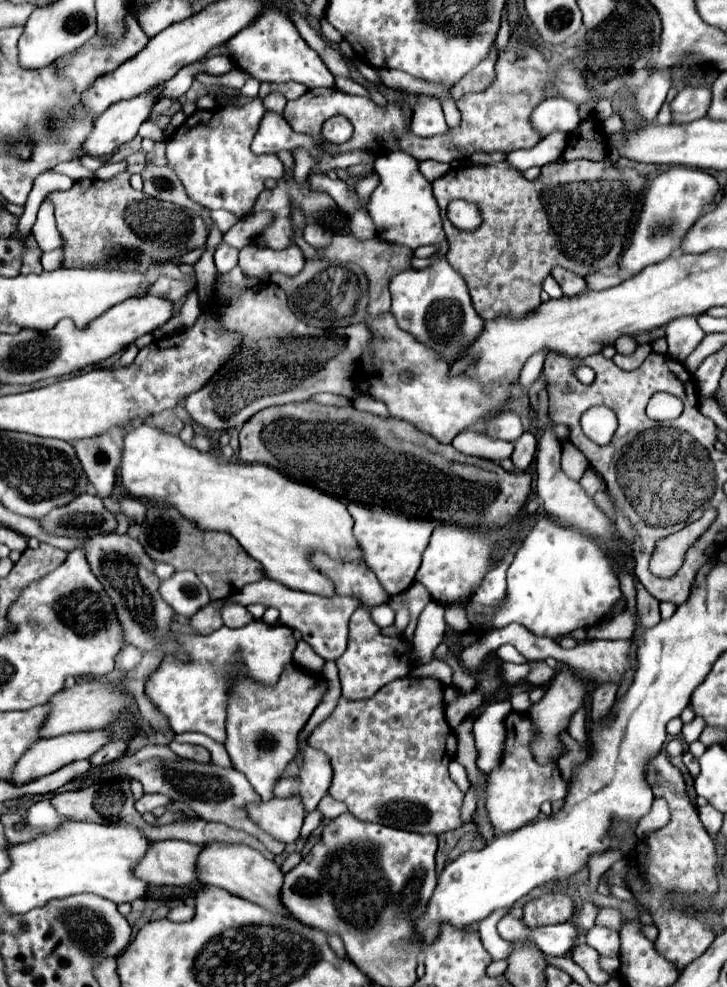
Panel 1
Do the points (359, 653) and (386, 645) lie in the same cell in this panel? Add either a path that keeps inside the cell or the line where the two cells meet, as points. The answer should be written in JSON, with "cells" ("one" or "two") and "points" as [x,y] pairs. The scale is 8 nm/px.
{"cells":"one","points":[[374,647]]}

